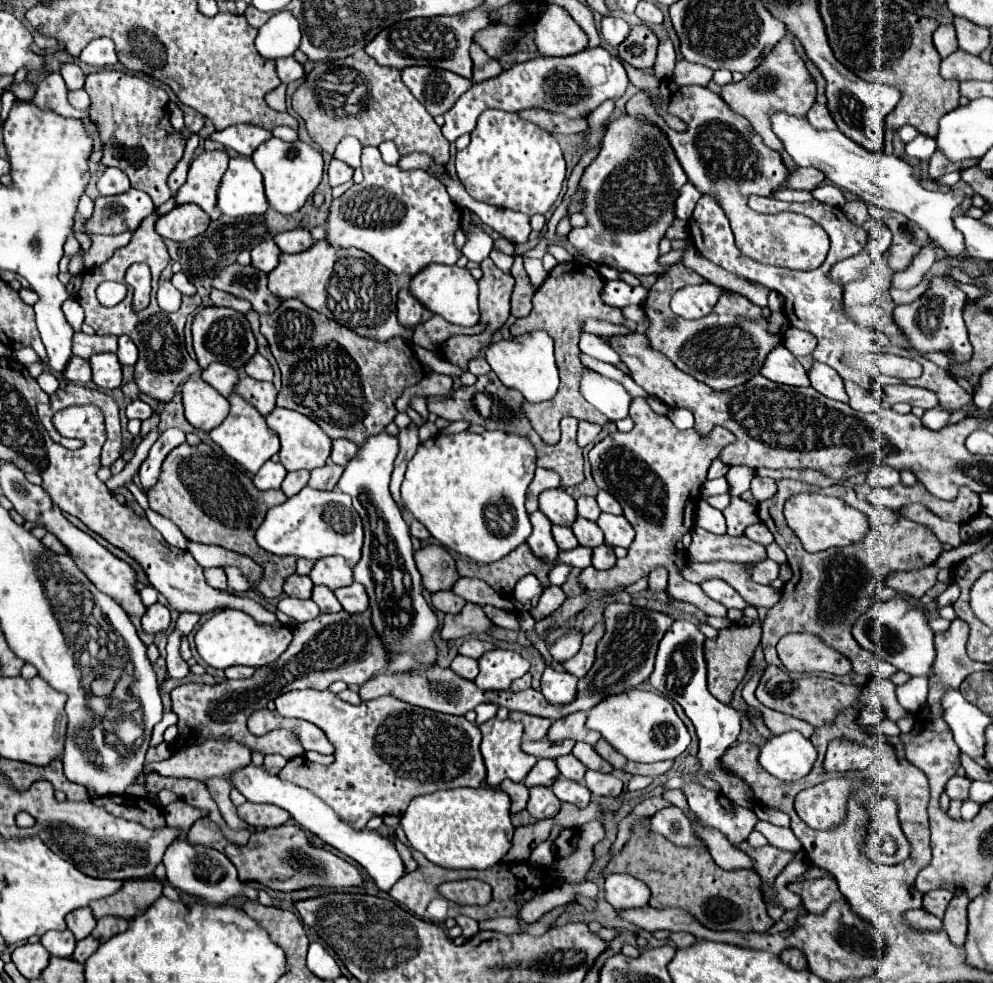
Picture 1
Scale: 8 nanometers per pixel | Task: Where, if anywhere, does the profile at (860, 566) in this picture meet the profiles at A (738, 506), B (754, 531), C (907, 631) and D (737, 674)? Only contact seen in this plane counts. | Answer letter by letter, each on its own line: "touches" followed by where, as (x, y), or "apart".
A: touches (757, 513)
B: touches (768, 528)
C: touches (857, 620)
D: touches (761, 632)

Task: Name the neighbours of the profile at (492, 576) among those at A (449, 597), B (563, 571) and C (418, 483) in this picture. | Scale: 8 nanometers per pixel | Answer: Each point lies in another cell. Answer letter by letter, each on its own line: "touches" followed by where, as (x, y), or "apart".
A: apart
B: touches (547, 575)
C: touches (489, 562)

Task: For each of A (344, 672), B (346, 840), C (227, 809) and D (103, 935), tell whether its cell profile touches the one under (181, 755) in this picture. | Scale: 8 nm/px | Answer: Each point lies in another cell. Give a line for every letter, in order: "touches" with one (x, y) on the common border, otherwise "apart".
A: touches (216, 739)
B: touches (238, 770)
C: touches (219, 778)
D: apart

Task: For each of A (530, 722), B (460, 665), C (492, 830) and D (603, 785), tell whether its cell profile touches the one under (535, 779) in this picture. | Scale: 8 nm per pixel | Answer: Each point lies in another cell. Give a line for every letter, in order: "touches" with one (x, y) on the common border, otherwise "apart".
A: apart
B: apart
C: apart
D: apart

